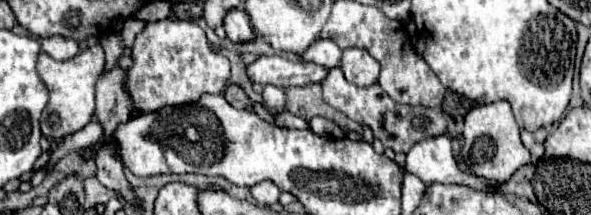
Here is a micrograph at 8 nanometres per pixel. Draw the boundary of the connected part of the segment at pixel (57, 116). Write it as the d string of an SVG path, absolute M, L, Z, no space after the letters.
M97 44L73 56L71 60L57 62L49 54L41 52L37 60L37 72L49 90L49 104L41 114L41 132L49 140L61 140L75 134L93 120L95 114L95 82L105 70L105 52Z

